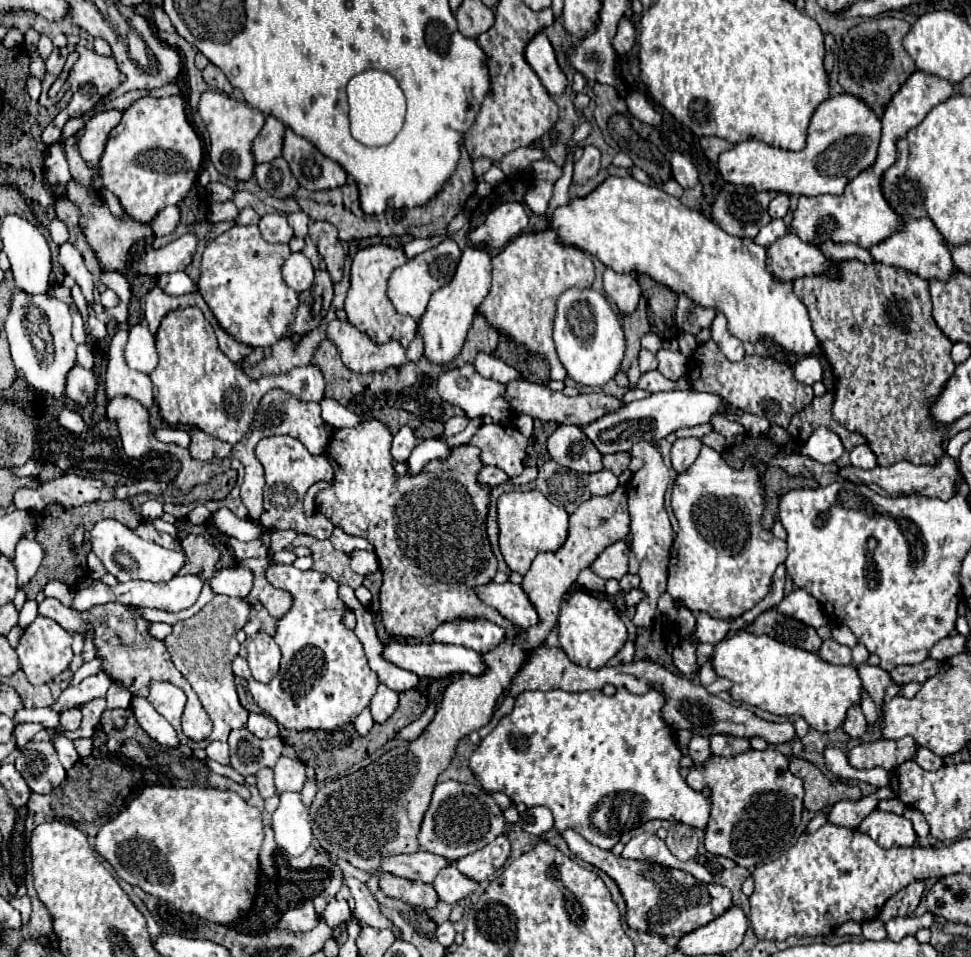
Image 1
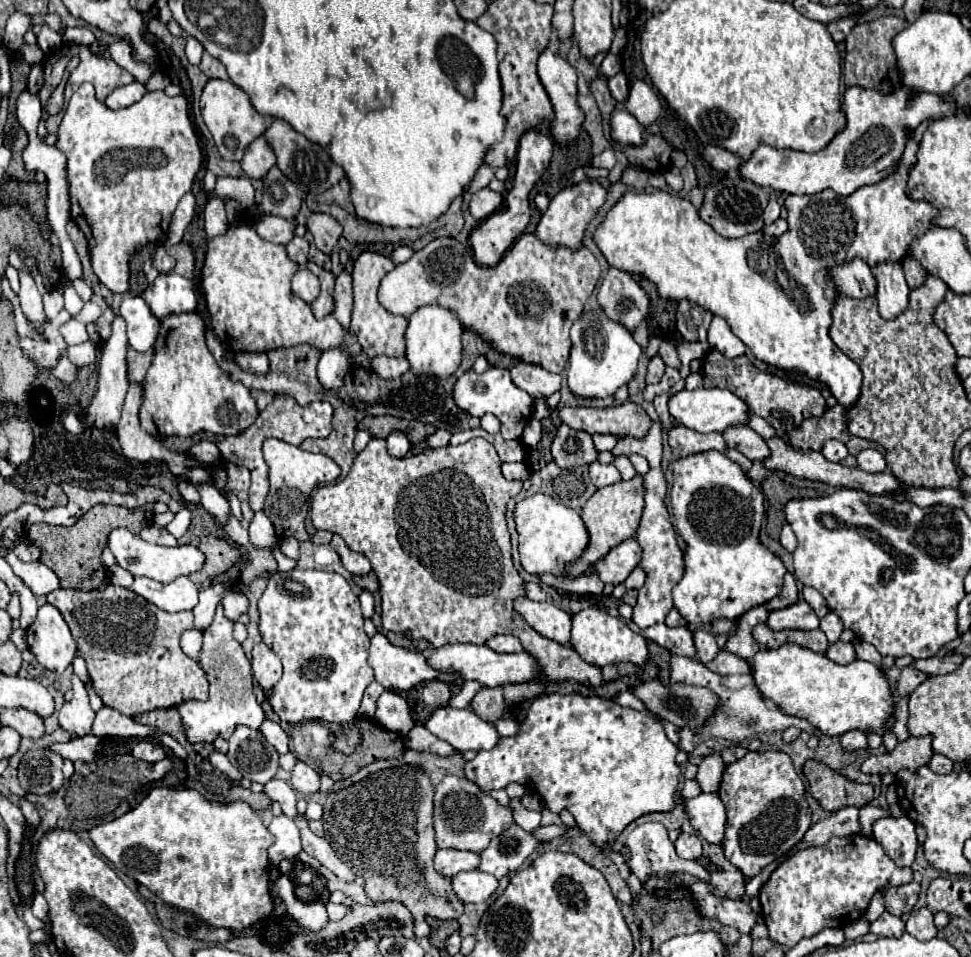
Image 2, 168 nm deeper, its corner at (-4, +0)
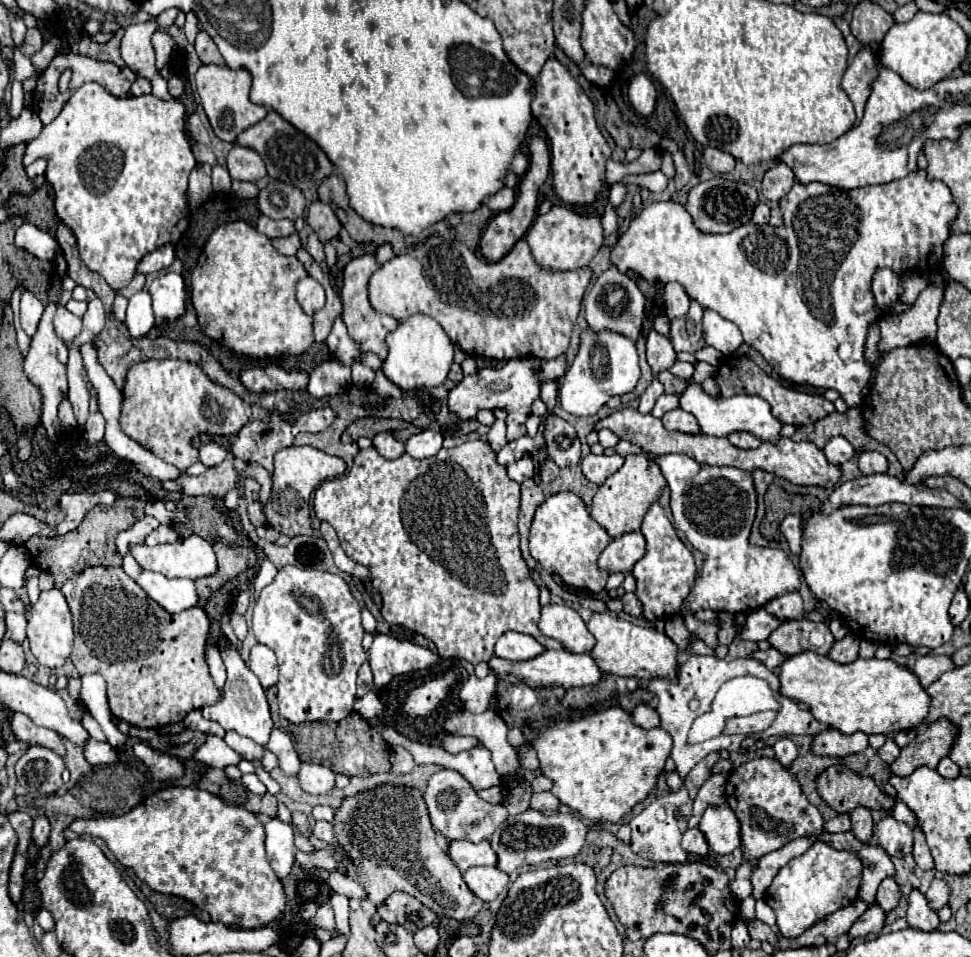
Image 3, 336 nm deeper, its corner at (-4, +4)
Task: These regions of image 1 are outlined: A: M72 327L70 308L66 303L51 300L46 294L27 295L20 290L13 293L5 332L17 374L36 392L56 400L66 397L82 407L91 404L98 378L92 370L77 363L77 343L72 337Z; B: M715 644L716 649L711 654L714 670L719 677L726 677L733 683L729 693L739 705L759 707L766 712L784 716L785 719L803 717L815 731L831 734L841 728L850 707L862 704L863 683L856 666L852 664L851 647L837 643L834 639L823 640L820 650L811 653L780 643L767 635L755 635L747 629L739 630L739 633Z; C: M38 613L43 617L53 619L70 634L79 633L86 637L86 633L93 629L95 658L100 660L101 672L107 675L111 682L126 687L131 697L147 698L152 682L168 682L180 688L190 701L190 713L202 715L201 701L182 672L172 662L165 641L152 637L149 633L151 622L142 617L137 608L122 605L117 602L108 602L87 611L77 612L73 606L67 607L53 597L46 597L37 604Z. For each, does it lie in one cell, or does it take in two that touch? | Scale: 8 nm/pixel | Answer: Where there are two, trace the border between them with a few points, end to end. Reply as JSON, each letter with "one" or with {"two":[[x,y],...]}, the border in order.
{"A":{"two":[[76,362],[66,373],[65,396]]},"B":{"two":[[816,654],[833,664],[851,664]]},"C":"one"}

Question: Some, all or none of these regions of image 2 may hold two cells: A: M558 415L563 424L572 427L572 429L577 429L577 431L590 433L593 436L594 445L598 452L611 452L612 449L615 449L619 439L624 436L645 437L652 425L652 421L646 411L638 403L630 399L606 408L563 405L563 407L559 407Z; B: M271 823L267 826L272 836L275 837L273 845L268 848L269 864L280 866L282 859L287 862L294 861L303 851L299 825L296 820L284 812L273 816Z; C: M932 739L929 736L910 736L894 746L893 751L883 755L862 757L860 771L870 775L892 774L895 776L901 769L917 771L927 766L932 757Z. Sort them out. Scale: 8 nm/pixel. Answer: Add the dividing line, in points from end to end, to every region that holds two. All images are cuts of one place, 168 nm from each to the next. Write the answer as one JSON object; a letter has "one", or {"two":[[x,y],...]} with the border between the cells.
{"A":{"two":[[592,435],[595,432],[601,432],[613,433],[621,437]]},"B":"one","C":"one"}

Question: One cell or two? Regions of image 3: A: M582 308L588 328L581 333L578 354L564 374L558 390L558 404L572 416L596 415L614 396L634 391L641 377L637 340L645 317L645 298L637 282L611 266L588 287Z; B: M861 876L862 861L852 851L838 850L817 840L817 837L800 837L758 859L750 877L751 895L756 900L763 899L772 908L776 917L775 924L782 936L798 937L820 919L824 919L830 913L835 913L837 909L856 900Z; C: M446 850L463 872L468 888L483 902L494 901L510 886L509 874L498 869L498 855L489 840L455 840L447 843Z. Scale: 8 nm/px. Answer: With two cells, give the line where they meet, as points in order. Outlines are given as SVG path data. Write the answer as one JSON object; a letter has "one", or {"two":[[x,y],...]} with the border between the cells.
{"A":{"two":[[588,328],[595,332],[604,330],[618,332],[636,342]]},"B":{"two":[[817,840],[803,853],[792,858],[773,877],[765,890],[763,898]]},"C":{"two":[[496,866],[471,866],[463,872]]}}

